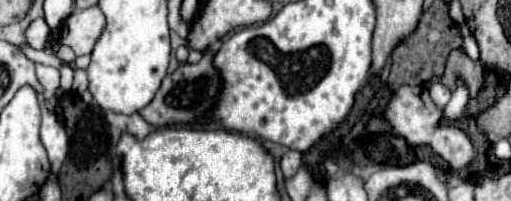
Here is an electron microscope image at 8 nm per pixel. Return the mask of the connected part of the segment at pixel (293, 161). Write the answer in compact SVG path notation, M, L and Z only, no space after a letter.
M287 151L283 157L281 157L281 169L283 169L283 175L285 179L291 179L299 167L303 167L303 155L299 151Z

